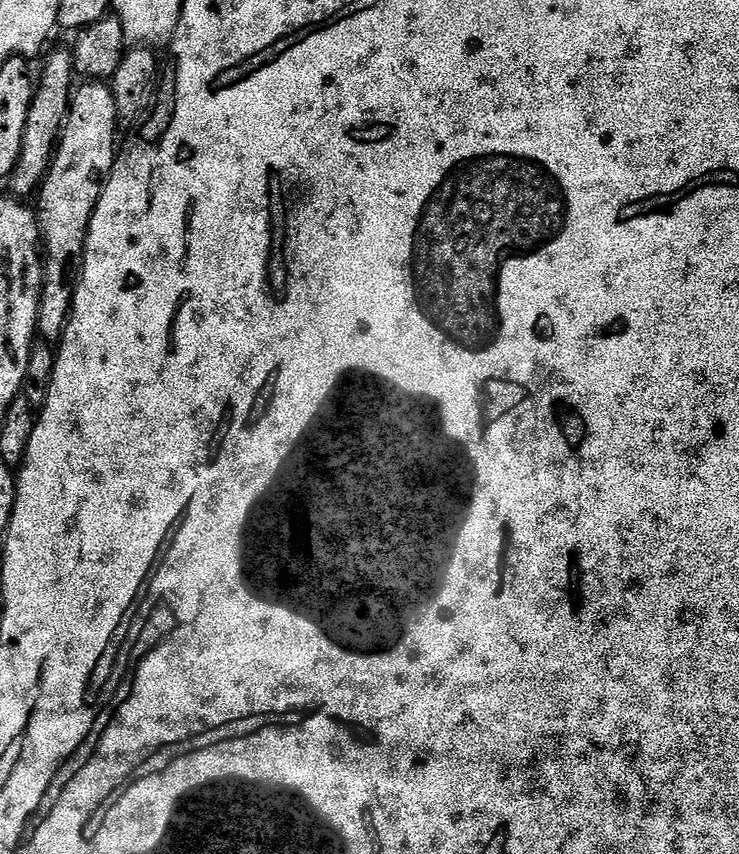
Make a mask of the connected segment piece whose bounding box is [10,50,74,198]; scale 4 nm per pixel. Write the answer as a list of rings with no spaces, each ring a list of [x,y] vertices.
[[[71,51],[50,52],[43,57],[44,69],[41,72],[39,69],[38,72],[36,93],[30,106],[30,118],[26,118],[26,135],[22,137],[22,155],[18,157],[18,166],[14,166],[10,177],[10,192],[16,198],[28,198],[24,197],[28,195],[31,197],[44,183],[48,167],[52,165],[52,158],[56,155],[56,146],[74,95]]]

